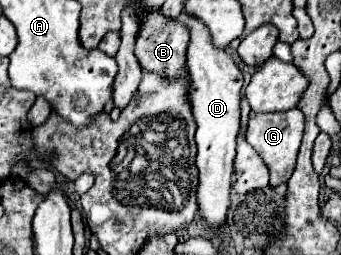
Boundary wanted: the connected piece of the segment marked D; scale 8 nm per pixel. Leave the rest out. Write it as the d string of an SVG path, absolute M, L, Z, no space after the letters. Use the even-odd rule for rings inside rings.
M184 17L184 23L190 29L188 45L188 71L190 71L190 101L196 119L196 167L200 171L198 183L198 207L202 217L210 227L220 229L226 223L226 213L230 207L230 187L234 173L236 157L236 135L240 129L240 89L242 89L242 71L236 67L232 57L214 47L206 27L194 17Z

